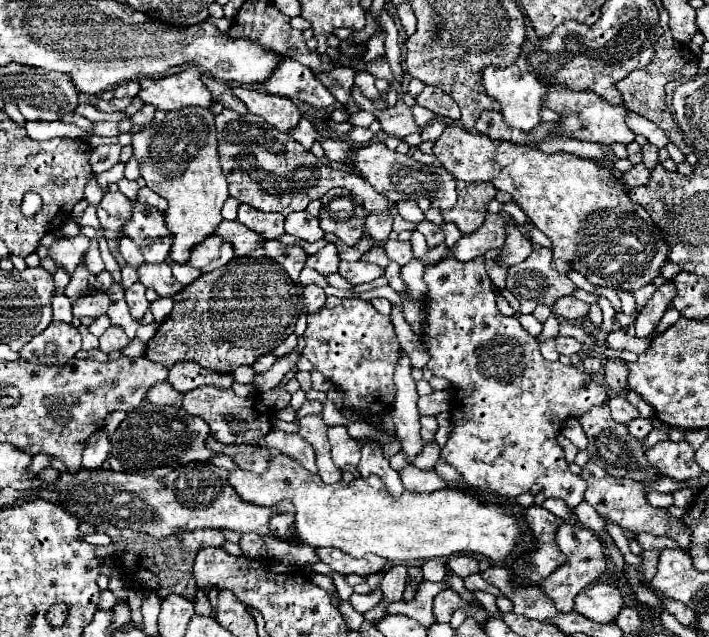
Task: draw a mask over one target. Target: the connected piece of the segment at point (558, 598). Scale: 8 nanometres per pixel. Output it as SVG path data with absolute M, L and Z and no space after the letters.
M561 524L559 532L557 532L557 542L561 552L567 556L567 562L563 566L559 566L549 578L545 578L541 582L541 588L545 594L549 594L555 602L555 608L559 612L571 612L573 610L573 600L575 596L589 586L599 574L605 572L607 568L607 558L605 558L605 546L601 544L599 536L583 526L575 526L575 524Z

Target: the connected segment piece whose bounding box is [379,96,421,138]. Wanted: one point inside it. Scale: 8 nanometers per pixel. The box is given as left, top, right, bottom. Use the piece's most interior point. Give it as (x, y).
(398, 121)

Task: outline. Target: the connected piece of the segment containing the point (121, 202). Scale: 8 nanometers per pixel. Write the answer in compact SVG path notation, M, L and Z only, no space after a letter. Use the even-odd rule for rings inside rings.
M107 192L97 206L101 228L121 232L125 222L133 216L133 202L123 192Z

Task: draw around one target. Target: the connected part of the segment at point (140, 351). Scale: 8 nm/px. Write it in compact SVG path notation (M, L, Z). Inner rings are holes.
M133 338L133 340L131 340L131 342L121 350L121 354L130 358L141 357L145 356L145 348L147 348L147 344L145 344L143 340Z

